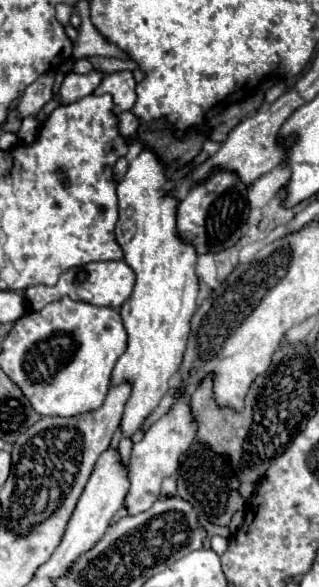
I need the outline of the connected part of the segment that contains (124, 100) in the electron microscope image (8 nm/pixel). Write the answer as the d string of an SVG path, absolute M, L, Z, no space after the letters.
M116 71L106 75L94 93L96 95L110 93L116 103L116 109L114 109L116 113L130 111L136 101L136 81L132 71Z

